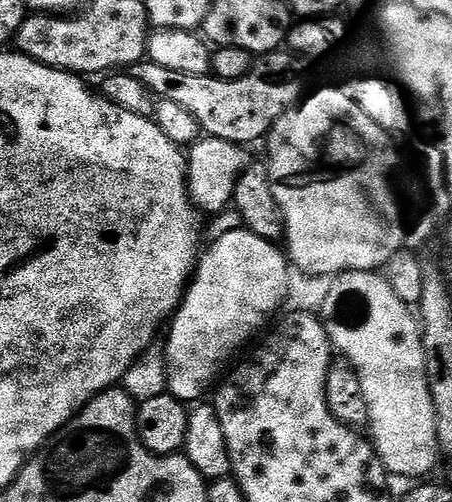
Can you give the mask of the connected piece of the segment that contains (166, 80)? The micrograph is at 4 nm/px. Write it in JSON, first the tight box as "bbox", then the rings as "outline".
{"bbox":[129,49,304,145],"outline":[[[287,49],[270,52],[258,60],[245,77],[219,79],[213,73],[177,73],[150,61],[135,63],[129,73],[149,89],[156,100],[174,101],[192,117],[197,117],[204,136],[248,145],[266,140],[276,121],[304,98],[304,64],[298,55]]]}

